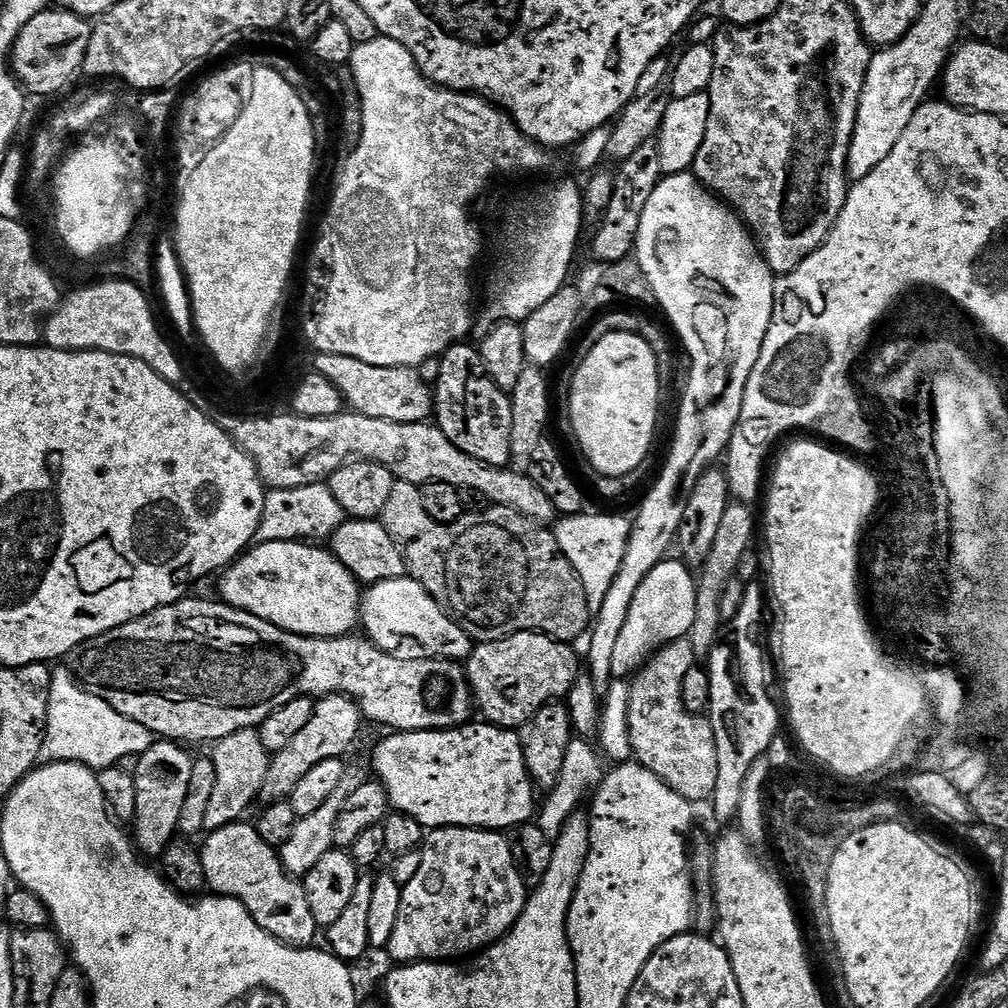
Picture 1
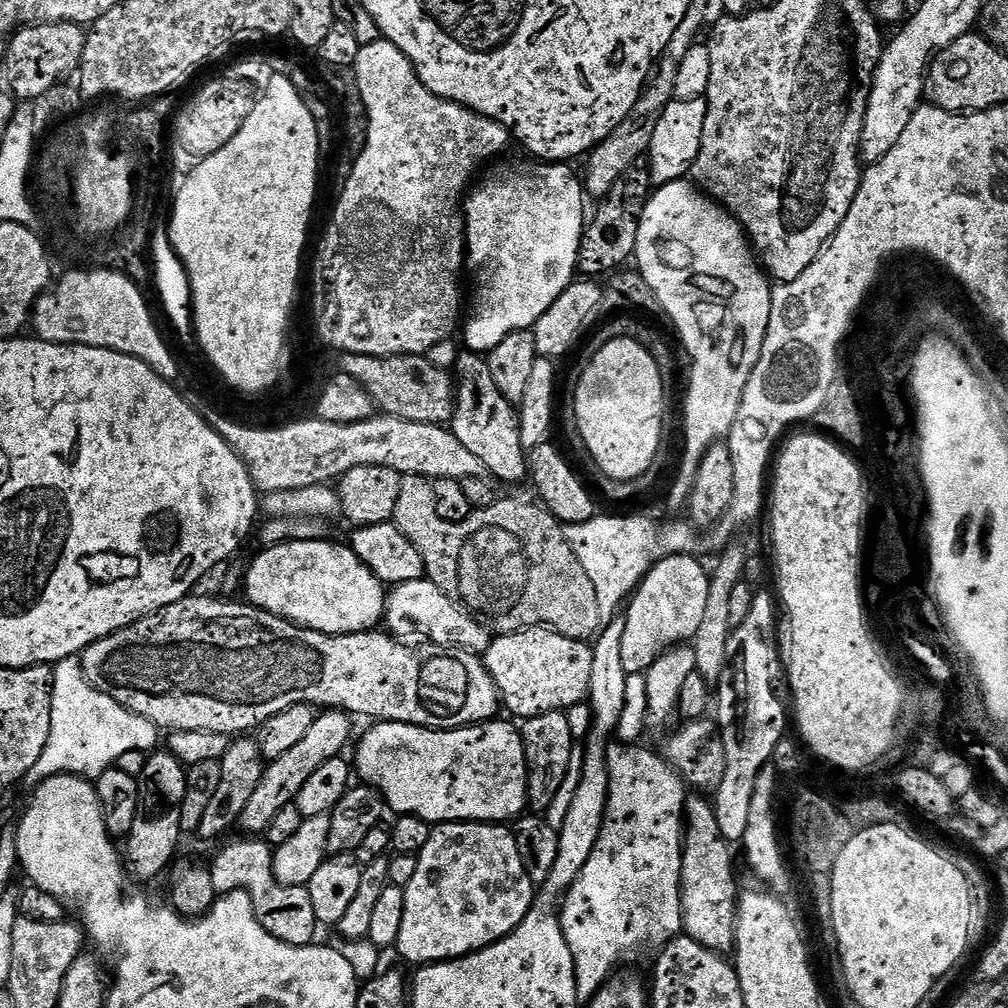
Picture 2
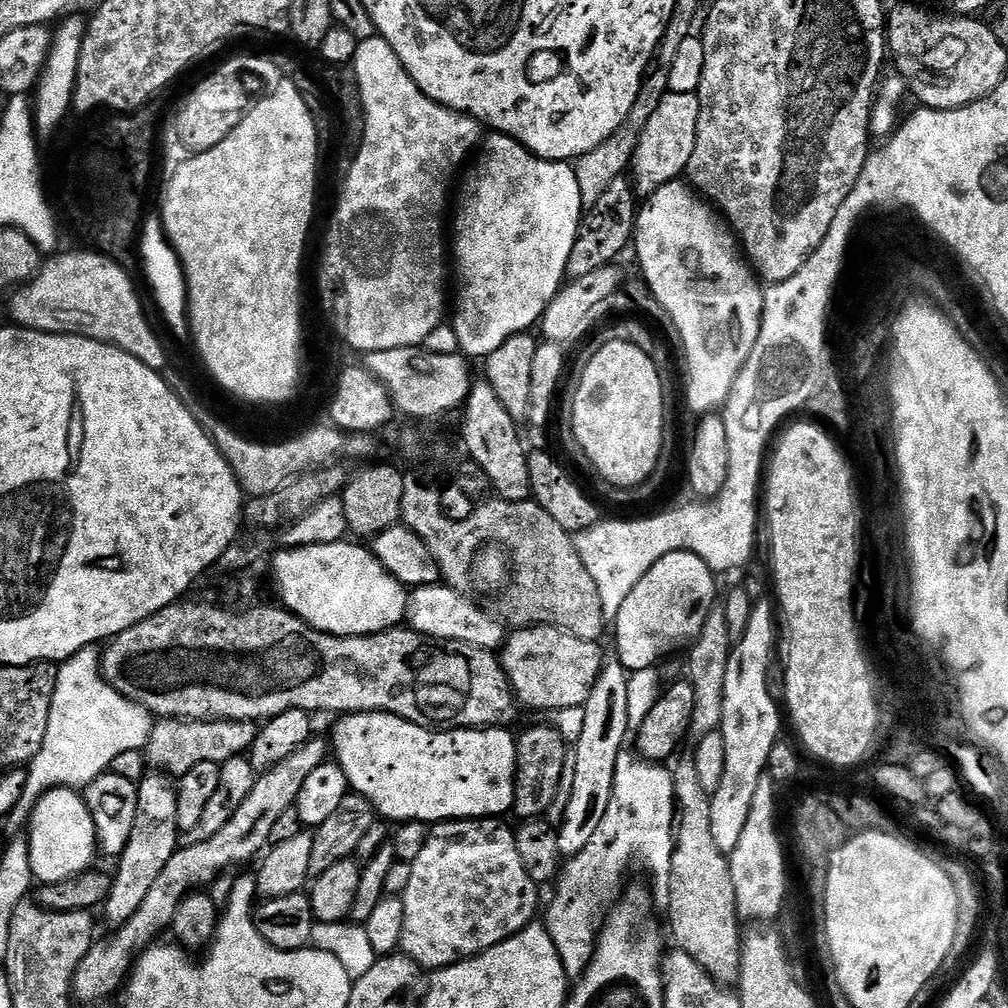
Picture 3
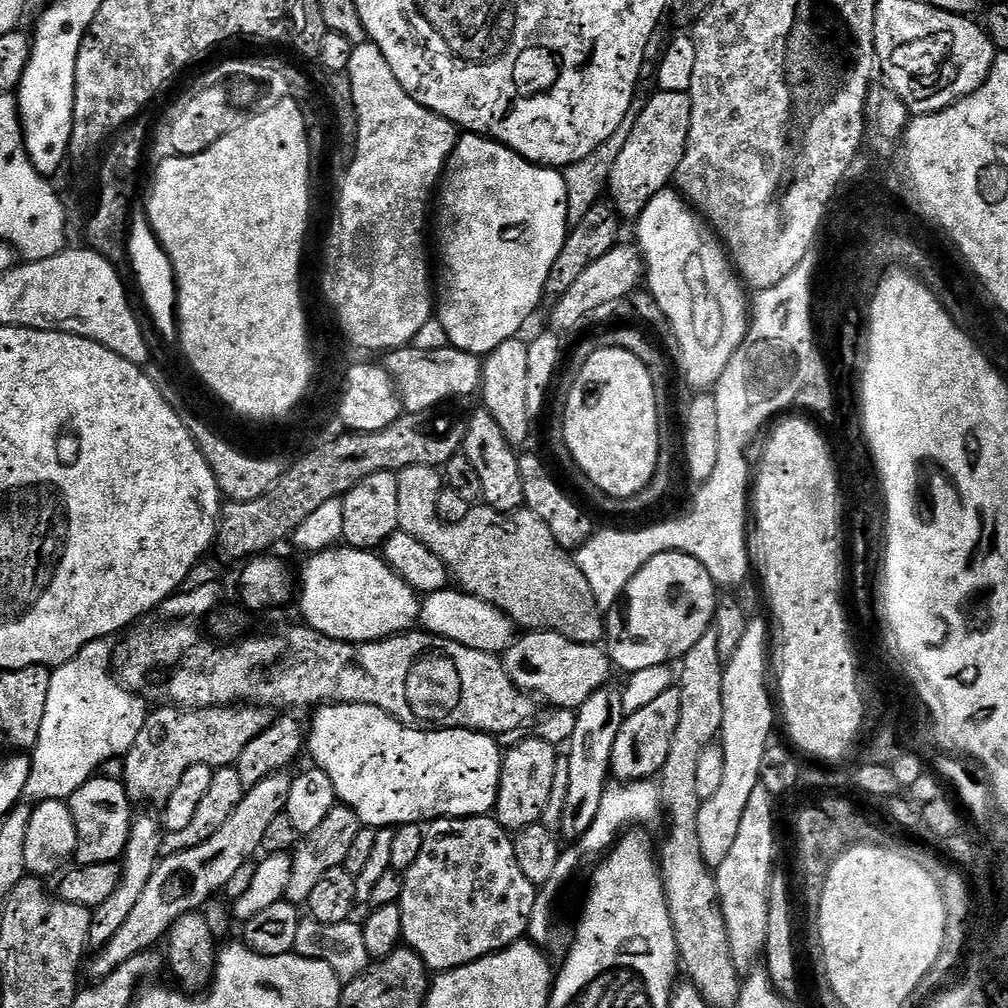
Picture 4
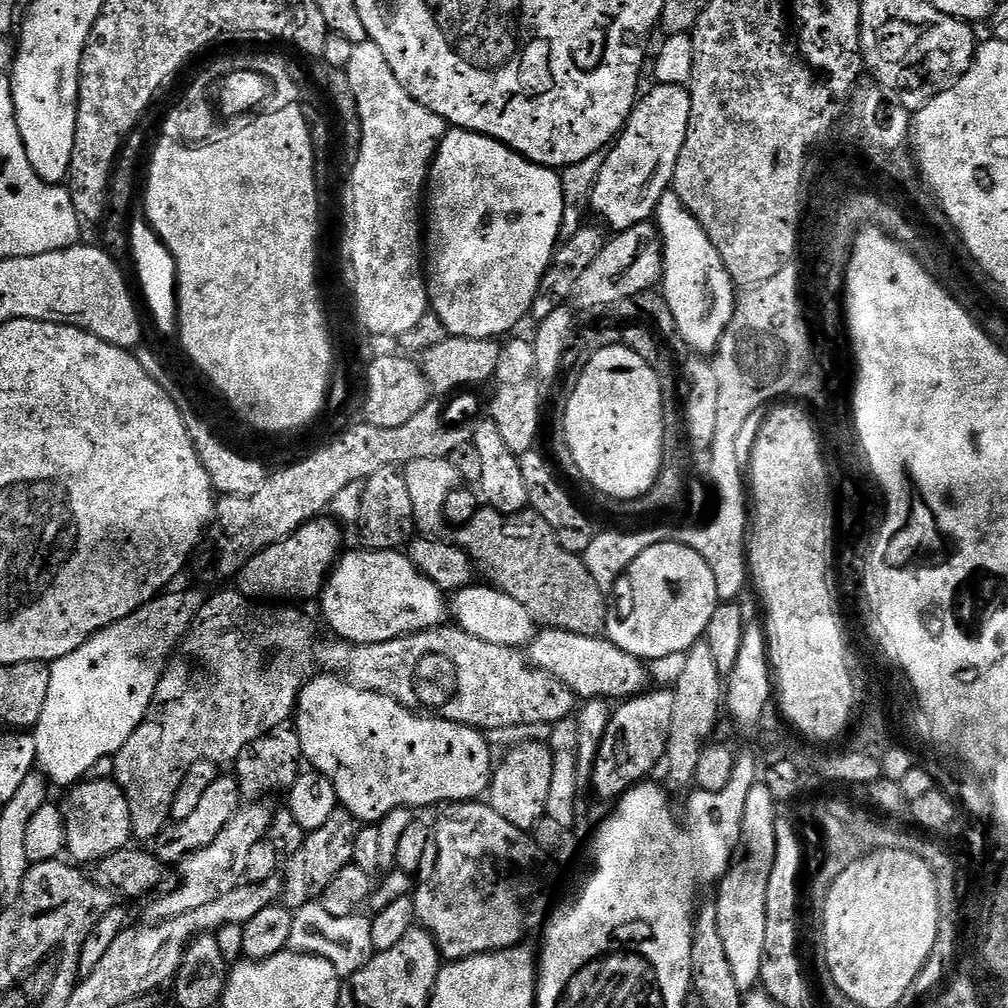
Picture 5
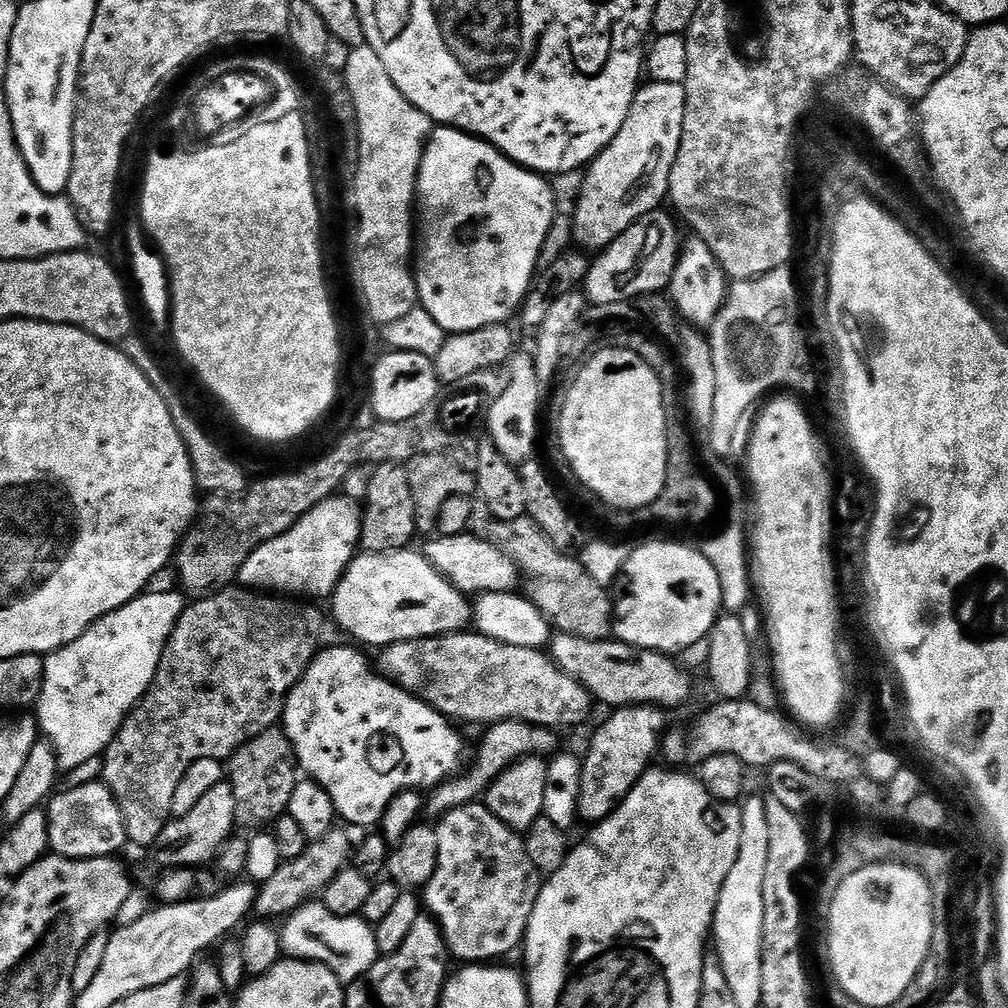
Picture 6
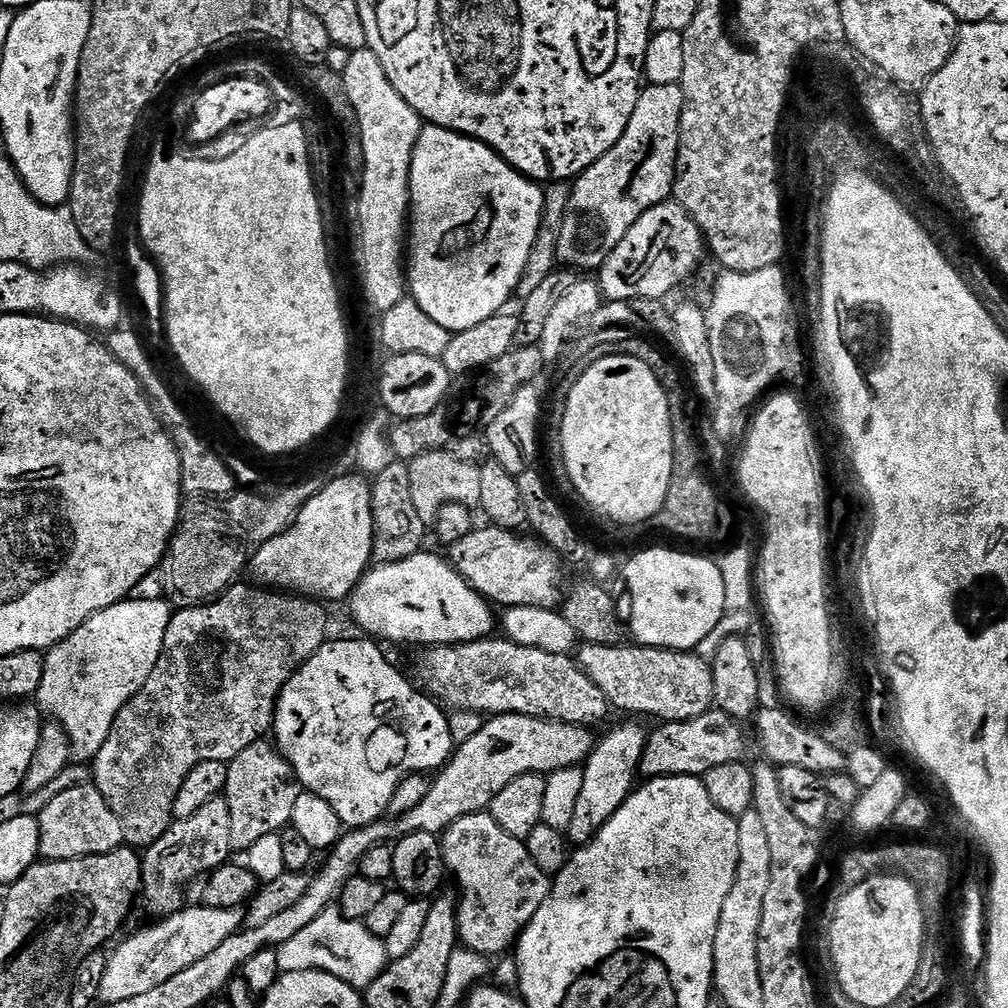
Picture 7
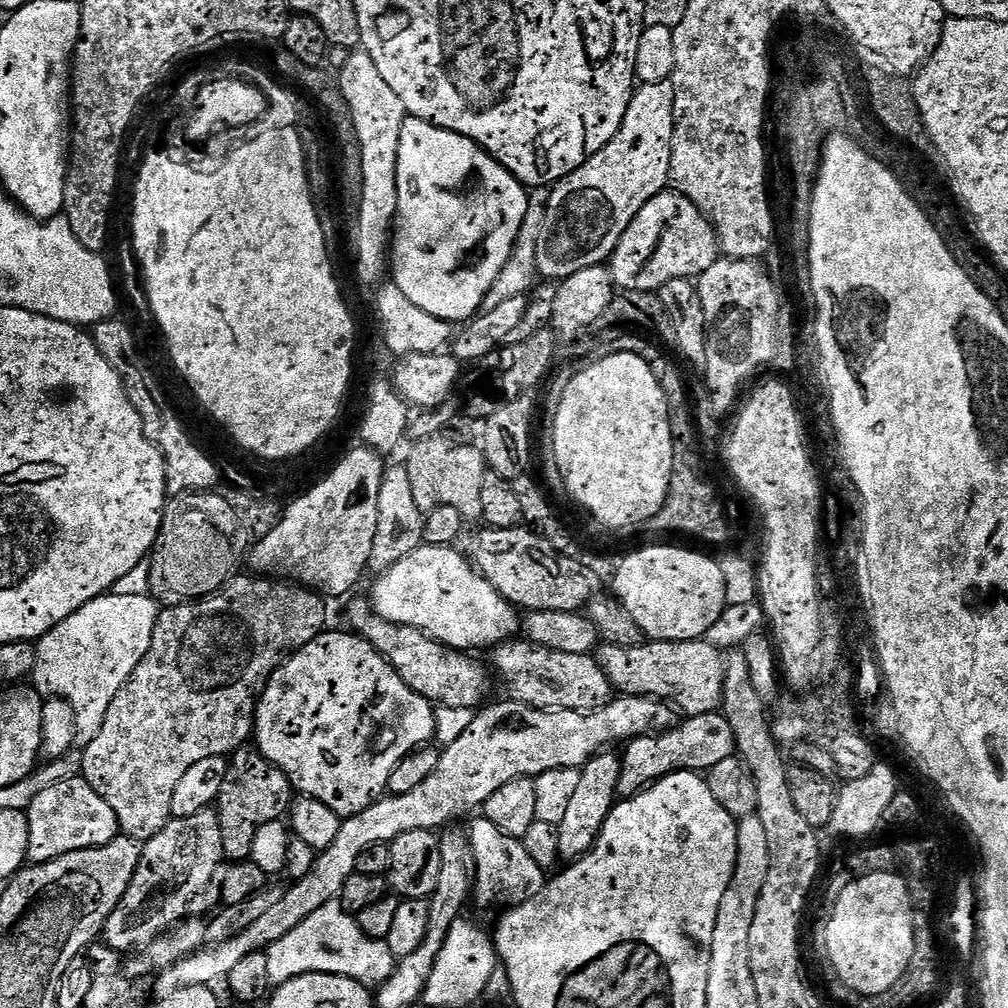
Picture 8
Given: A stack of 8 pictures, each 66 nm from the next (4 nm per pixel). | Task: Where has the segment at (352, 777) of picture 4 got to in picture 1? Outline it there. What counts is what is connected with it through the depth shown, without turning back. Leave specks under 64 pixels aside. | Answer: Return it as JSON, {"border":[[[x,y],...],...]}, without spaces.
{"border":[[[487,722],[479,723],[431,732],[388,734],[377,746],[372,764],[376,767],[375,779],[388,791],[389,805],[397,812],[410,814],[410,818],[418,818],[425,830],[511,830],[529,823],[538,808],[538,792],[528,776],[519,735]]]}

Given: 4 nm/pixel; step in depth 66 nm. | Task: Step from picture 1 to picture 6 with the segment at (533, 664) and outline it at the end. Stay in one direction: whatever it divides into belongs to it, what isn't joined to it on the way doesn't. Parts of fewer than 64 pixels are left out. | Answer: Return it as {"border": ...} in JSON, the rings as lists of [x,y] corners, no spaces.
{"border":[[[553,635],[550,641],[550,655],[556,665],[570,674],[582,686],[586,686],[588,693],[597,701],[609,704],[609,709],[627,708],[629,705],[655,706],[661,710],[676,708],[684,704],[692,696],[692,680],[689,669],[681,668],[671,655],[662,652],[651,652],[645,648],[635,648],[621,640],[609,638],[607,640],[587,640],[577,636]]]}

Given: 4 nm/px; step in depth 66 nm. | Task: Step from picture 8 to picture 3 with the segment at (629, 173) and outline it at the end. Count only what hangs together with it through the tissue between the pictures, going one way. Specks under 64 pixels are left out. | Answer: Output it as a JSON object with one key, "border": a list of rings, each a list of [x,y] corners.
{"border":[[[668,91],[658,103],[658,108],[646,122],[645,129],[642,130],[636,155],[633,157],[630,167],[631,175],[636,175],[634,187],[637,197],[650,197],[662,185],[671,184],[687,173],[690,154],[694,154],[699,109],[700,97],[696,92],[678,94]]]}

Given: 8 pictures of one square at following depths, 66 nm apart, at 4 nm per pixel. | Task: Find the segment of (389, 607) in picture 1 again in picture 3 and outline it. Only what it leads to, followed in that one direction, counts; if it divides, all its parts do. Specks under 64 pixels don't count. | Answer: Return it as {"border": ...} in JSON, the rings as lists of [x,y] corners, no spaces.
{"border":[[[431,584],[429,588],[418,588],[411,593],[406,620],[413,632],[420,632],[423,636],[466,642],[475,648],[499,649],[506,639],[505,625],[491,611],[488,613],[476,604],[479,603],[473,597],[455,588]]]}

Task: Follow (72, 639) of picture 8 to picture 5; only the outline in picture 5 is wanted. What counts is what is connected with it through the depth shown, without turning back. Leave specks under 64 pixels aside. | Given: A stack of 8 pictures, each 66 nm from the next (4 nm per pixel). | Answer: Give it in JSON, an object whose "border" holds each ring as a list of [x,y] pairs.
{"border":[[[191,590],[182,594],[161,594],[138,611],[114,622],[109,628],[96,632],[78,650],[66,654],[50,664],[50,694],[42,706],[40,721],[36,724],[36,758],[39,767],[53,785],[75,786],[89,775],[95,764],[115,757],[126,746],[126,738],[138,730],[156,693],[158,682],[169,667],[168,655],[188,635],[192,621],[204,605],[205,593]]]}

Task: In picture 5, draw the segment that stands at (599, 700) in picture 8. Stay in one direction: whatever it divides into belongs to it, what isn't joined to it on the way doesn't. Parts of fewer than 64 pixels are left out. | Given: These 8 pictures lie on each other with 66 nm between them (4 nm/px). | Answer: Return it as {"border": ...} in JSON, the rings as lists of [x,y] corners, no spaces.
{"border":[[[458,626],[448,627],[411,632],[409,636],[399,636],[377,644],[336,642],[328,652],[328,664],[332,667],[329,669],[343,674],[348,683],[355,684],[357,688],[392,696],[405,708],[415,709],[417,700],[421,709],[435,714],[439,719],[464,724],[467,728],[487,730],[522,726],[523,723],[546,723],[556,726],[559,725],[559,720],[566,719],[568,715],[569,719],[577,711],[576,695],[558,678],[531,663],[521,649],[498,646],[494,642],[482,642],[482,638],[474,638]]]}

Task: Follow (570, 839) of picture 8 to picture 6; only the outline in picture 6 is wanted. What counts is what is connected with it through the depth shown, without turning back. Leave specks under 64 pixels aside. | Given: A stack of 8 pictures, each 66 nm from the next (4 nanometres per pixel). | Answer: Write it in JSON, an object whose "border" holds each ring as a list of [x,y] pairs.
{"border":[[[629,705],[627,708],[617,709],[613,711],[610,715],[612,715],[594,734],[590,746],[588,748],[587,754],[584,754],[583,760],[581,764],[583,766],[582,778],[580,779],[580,788],[579,788],[579,810],[577,815],[581,821],[588,821],[589,824],[596,824],[599,823],[601,820],[608,819],[612,813],[615,812],[616,805],[621,802],[624,797],[627,796],[630,789],[634,787],[634,785],[641,779],[641,777],[646,773],[649,769],[652,759],[655,756],[658,756],[658,749],[661,747],[662,744],[662,737],[666,731],[666,723],[664,724],[664,716],[665,713],[661,711],[661,709],[655,706],[647,706],[647,705]]]}

